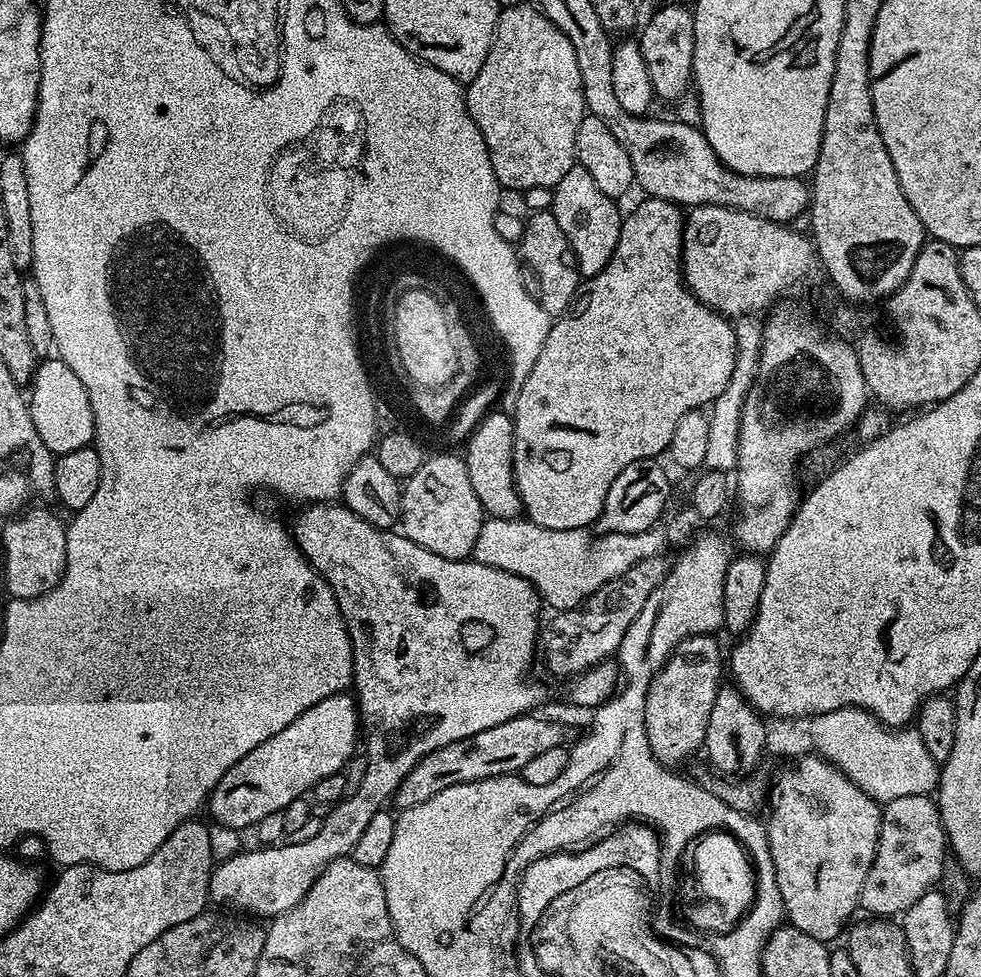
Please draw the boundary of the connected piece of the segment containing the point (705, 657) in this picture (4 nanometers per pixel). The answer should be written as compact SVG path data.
M715 635L685 636L684 641L668 655L667 662L656 672L646 694L644 729L653 758L665 766L680 766L704 747L706 725L710 723L710 710L714 706L716 691L722 687L720 680L720 644Z

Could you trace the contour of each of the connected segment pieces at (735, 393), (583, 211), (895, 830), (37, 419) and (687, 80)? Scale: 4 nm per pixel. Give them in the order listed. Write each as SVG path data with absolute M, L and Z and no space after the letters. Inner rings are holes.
M755 315L735 317L736 329L736 361L734 362L734 374L730 374L730 382L722 394L713 400L710 405L710 439L706 449L705 469L728 472L735 469L738 458L738 434L740 433L740 419L742 408L748 397L748 391L752 383L756 381L758 366L760 365L760 351L764 341L764 324Z
M580 164L566 170L562 178L552 189L552 207L550 211L558 218L558 226L562 226L562 234L566 234L568 244L576 255L576 266L581 277L587 278L598 274L610 262L614 250L618 246L618 234L622 223L621 205L610 199L594 182L593 176Z
M931 795L907 796L894 798L883 805L880 814L880 833L876 857L866 874L866 882L862 886L860 908L868 911L872 918L896 918L905 912L922 894L933 891L944 872L944 852L946 856L946 837L940 821L939 803Z
M48 358L37 367L31 381L30 407L34 430L38 430L38 438L46 442L46 446L56 456L70 454L70 450L82 450L93 443L96 427L94 414L90 406L90 398L86 394L86 386L78 382L78 374L70 370L59 358Z
M668 4L660 8L648 20L644 33L638 36L642 58L646 58L646 70L650 70L650 82L655 99L668 100L684 87L693 83L694 18L692 8L680 4Z

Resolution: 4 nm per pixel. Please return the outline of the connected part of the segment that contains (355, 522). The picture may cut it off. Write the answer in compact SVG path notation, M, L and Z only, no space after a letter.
M312 502L296 516L296 525L291 525L292 538L296 542L300 553L307 558L308 564L327 582L334 598L338 602L338 610L342 614L344 624L348 628L348 637L352 643L352 683L356 697L356 707L360 709L360 726L362 729L362 752L368 755L368 765L364 768L364 777L360 780L360 785L347 798L338 804L333 804L327 809L328 817L320 824L320 829L313 834L309 840L300 840L297 844L281 842L275 846L256 846L253 852L241 850L228 860L221 860L213 867L210 878L210 890L208 899L213 905L224 910L235 910L240 914L247 914L252 918L271 918L280 916L286 910L290 910L298 904L301 898L310 890L310 886L324 871L325 866L335 860L343 860L349 855L358 842L362 830L366 830L370 818L378 814L393 799L406 774L414 770L414 766L426 754L438 750L442 746L450 746L462 738L470 738L470 734L478 734L478 730L490 730L490 726L498 726L502 722L510 722L510 718L518 718L531 713L540 704L544 692L535 684L528 680L528 671L532 668L532 659L538 656L538 637L542 631L542 619L540 620L540 608L542 600L532 583L523 580L521 576L510 574L506 570L498 570L494 566L480 564L474 559L451 560L442 558L438 554L430 554L418 542L414 542L409 536L401 534L396 530L379 528L354 514L349 508L345 508L340 502Z

